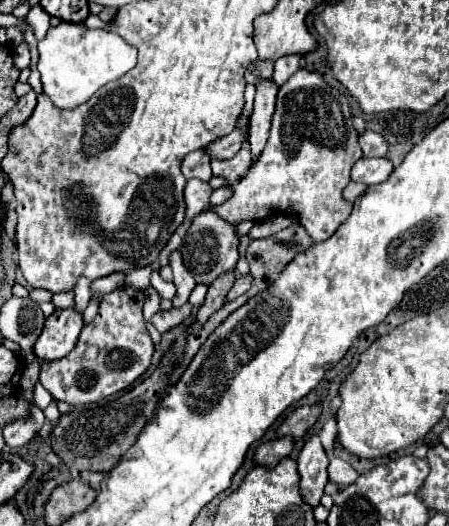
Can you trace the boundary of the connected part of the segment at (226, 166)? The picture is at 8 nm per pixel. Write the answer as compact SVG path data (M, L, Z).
M245 133L245 147L241 147L241 151L229 161L211 159L211 169L213 169L215 177L223 177L229 185L233 185L249 171L251 163L253 163L253 157L249 153L249 139L247 139L247 133Z

